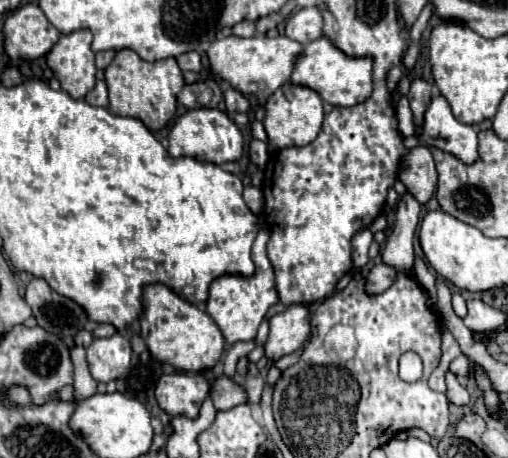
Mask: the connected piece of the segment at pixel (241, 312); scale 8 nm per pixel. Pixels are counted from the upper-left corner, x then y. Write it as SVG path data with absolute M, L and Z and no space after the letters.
M263 228L259 230L251 258L255 262L255 274L253 276L239 276L239 274L225 274L219 276L217 280L211 282L209 286L209 298L207 298L207 314L215 320L215 324L221 328L225 340L229 344L235 344L239 340L253 340L257 336L259 324L265 318L267 310L279 302L277 290L275 290L275 276L273 276L273 266L267 258L265 246L269 240L269 230Z

